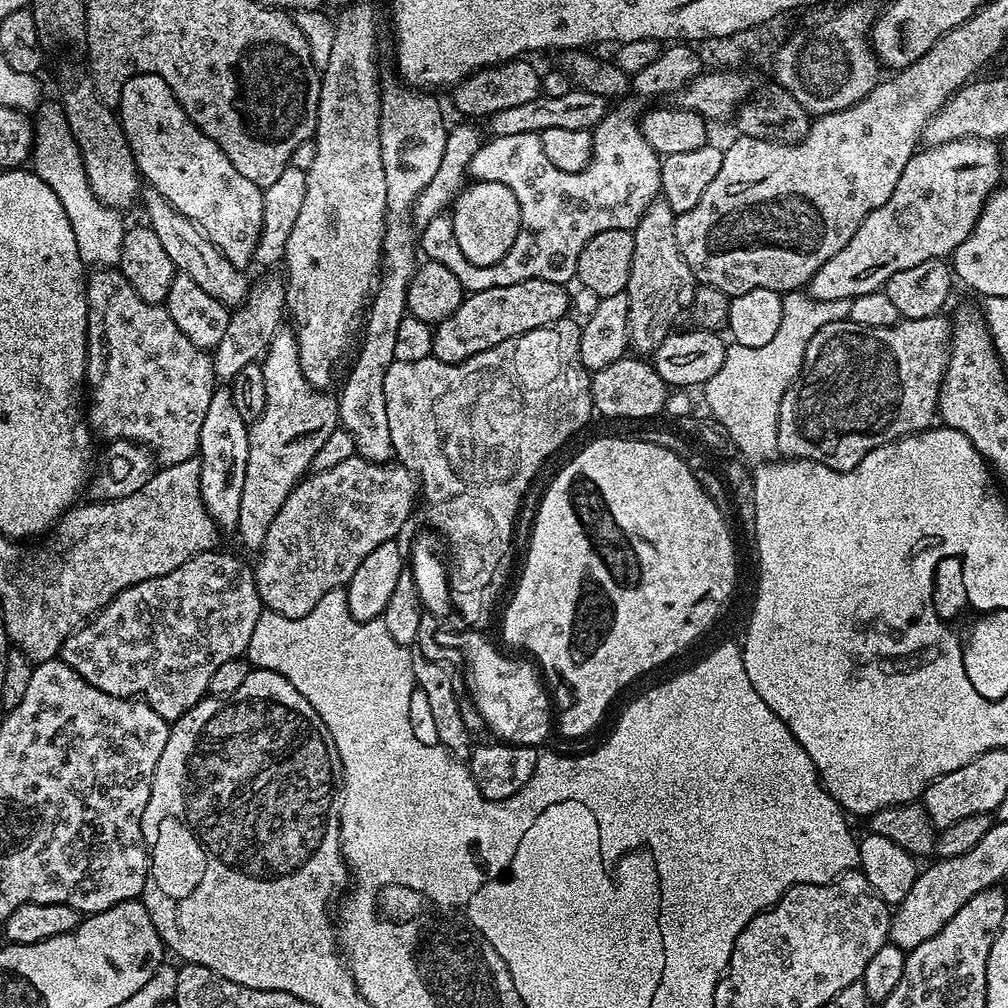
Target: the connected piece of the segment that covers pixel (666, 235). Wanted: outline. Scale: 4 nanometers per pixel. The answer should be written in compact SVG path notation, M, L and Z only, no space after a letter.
M663 198L652 201L644 217L631 229L634 238L634 258L630 262L630 278L626 295L628 297L628 342L631 351L636 354L652 354L656 348L673 331L676 319L680 312L685 311L687 305L692 303L694 290L697 286L696 275L686 266L682 254L678 250L678 238L676 237L677 213L670 210L668 203Z

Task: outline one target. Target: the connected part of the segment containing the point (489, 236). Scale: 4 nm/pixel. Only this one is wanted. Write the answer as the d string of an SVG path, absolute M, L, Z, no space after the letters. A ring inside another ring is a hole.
M476 180L469 188L464 188L456 196L450 211L454 238L474 266L494 266L506 258L510 246L514 246L514 238L518 238L518 230L522 222L522 214L518 206L518 198L502 182L486 182Z

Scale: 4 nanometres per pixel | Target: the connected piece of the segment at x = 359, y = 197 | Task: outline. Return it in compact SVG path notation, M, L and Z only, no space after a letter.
M348 8L341 14L340 20L335 21L334 50L330 50L330 62L322 69L320 78L320 97L318 98L318 118L316 119L316 135L314 137L314 162L308 169L306 178L306 198L302 201L302 210L294 222L294 230L290 230L290 238L286 238L286 248L282 267L284 267L284 306L287 315L292 316L296 323L294 335L296 349L300 355L300 369L309 380L313 388L321 390L331 389L332 375L336 367L344 360L348 347L352 344L352 335L357 335L362 324L362 317L366 312L366 305L370 300L370 293L378 280L378 273L382 268L382 253L384 250L384 218L388 214L386 206L386 170L382 170L382 142L380 141L380 93L382 83L376 73L376 24L372 21L372 12L368 8Z

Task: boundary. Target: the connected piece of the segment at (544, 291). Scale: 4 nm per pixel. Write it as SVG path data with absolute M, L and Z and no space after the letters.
M527 280L465 295L458 310L433 327L432 355L447 364L460 364L474 354L482 354L482 350L490 350L490 346L498 346L498 342L506 342L506 338L563 320L569 315L568 290L563 284Z

